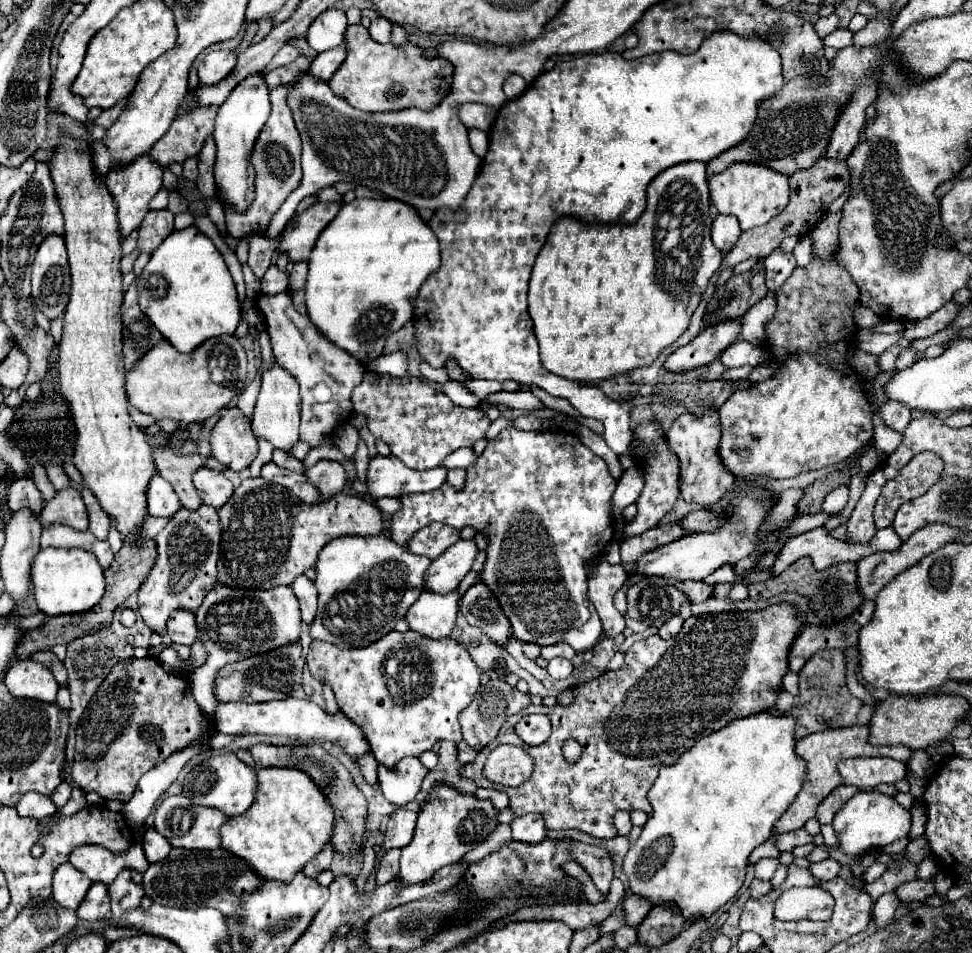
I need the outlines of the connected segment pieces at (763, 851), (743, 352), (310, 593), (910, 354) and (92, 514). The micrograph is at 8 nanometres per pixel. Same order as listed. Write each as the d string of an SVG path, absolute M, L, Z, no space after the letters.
M761 844L761 846L757 846L757 848L751 852L749 864L755 864L755 862L761 860L761 858L777 858L777 856L779 856L779 850L777 850L773 844Z
M739 338L737 342L733 342L729 348L725 348L719 358L721 358L721 362L723 362L727 368L745 366L745 364L759 366L759 364L763 362L763 358L761 358L761 346L749 344L749 342L745 342L745 340L741 340L741 338Z
M297 576L295 582L291 584L291 588L295 590L295 596L301 604L301 616L303 616L303 622L311 622L313 616L315 616L315 610L317 610L317 590L313 586L313 582L305 576Z
M905 348L897 358L897 370L903 370L903 368L911 366L915 360L917 360L917 352L913 348Z
M81 482L81 494L89 512L89 530L99 538L99 540L107 540L109 534L109 516L99 508L99 502L95 498L95 494L91 490L87 490L87 484Z

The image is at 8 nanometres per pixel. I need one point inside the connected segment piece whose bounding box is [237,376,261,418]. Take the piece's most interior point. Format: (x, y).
(247, 398)

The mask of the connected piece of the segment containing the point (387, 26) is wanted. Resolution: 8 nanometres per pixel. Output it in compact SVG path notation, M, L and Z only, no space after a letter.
M377 16L371 26L369 26L369 34L371 38L375 38L377 42L389 42L389 34L391 34L391 22L383 16Z

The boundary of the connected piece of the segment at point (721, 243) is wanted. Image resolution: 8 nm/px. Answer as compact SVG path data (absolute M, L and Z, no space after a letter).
M719 214L715 220L713 220L713 230L711 230L711 238L715 242L715 246L725 254L727 250L733 248L733 244L737 242L741 234L741 228L739 228L739 220L735 220L735 216L723 216Z

